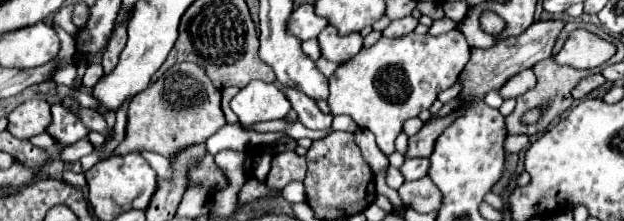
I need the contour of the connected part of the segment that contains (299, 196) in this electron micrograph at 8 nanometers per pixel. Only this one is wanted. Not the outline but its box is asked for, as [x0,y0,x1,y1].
[281,182,305,202]

